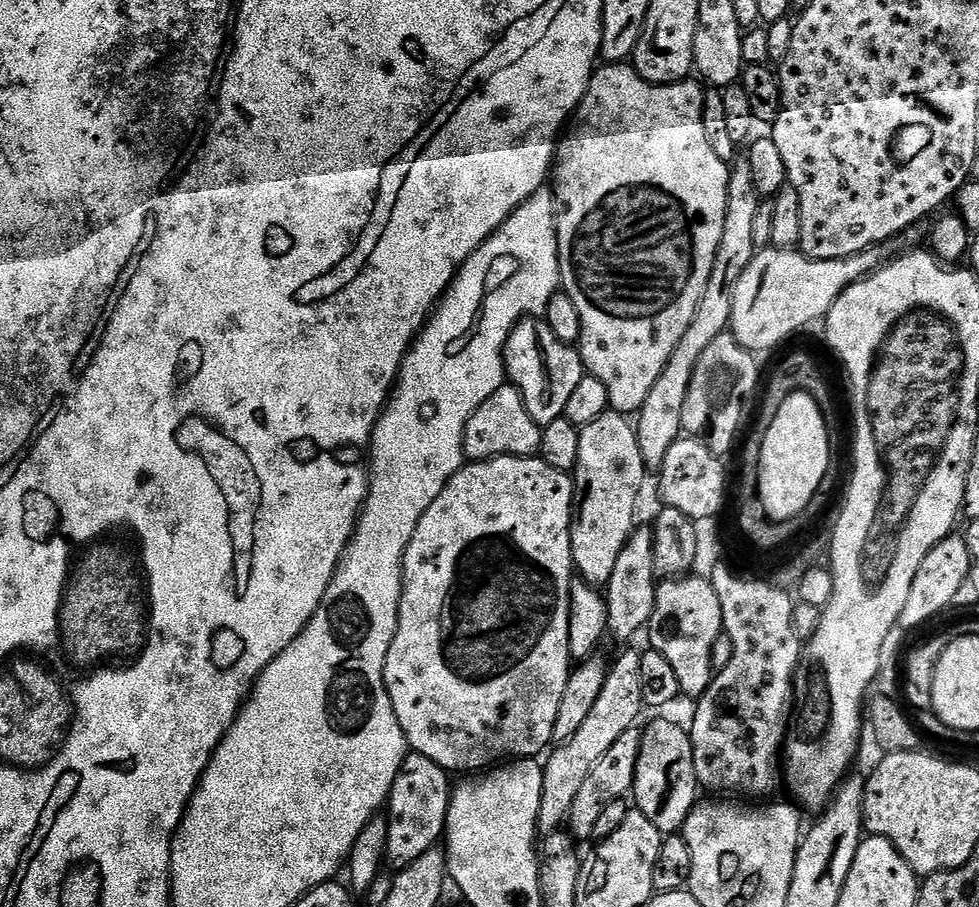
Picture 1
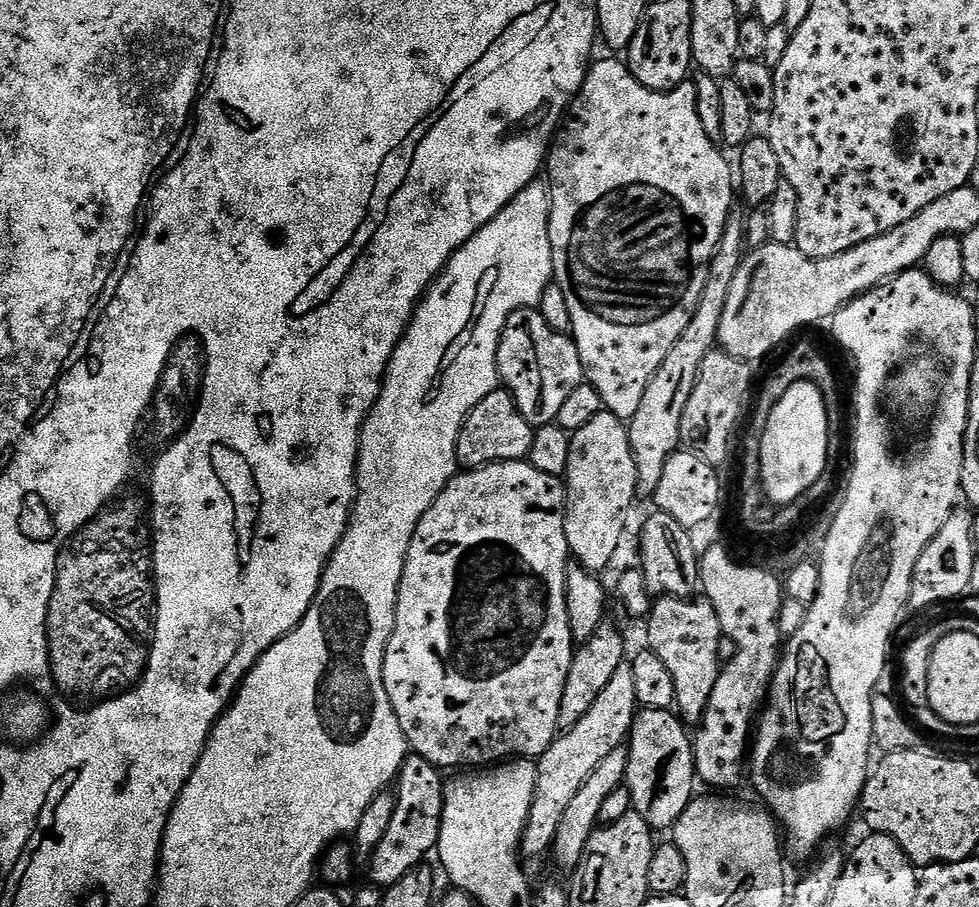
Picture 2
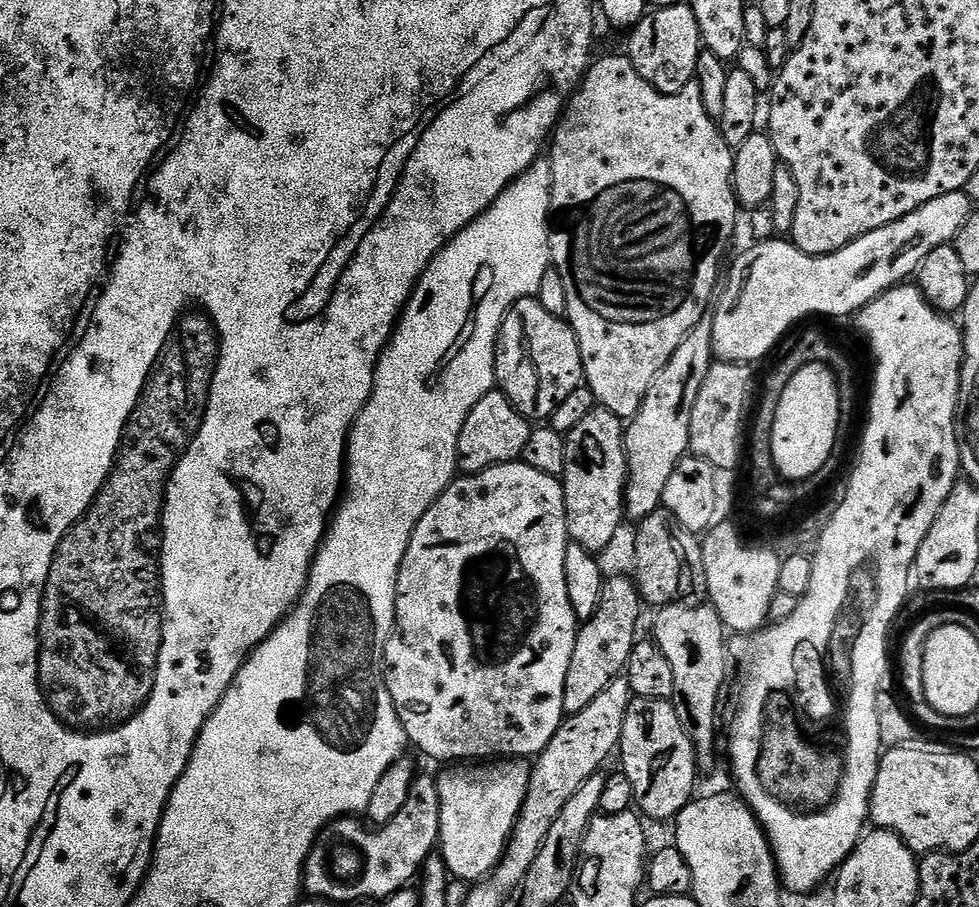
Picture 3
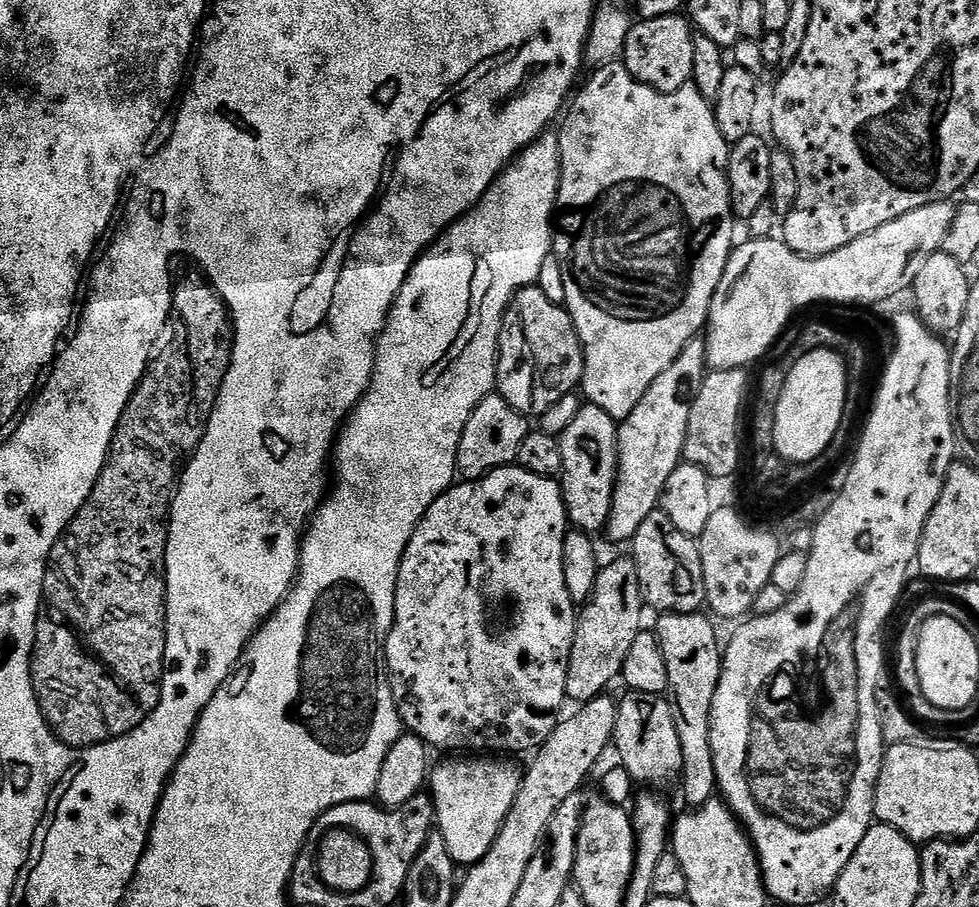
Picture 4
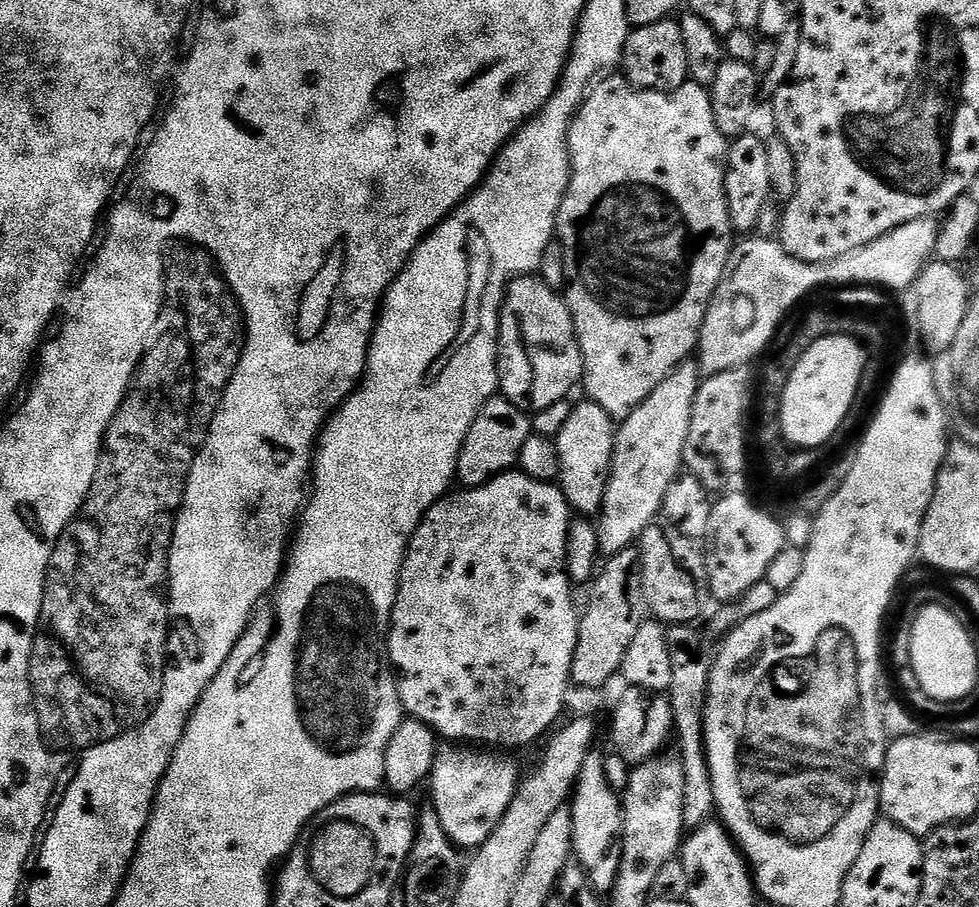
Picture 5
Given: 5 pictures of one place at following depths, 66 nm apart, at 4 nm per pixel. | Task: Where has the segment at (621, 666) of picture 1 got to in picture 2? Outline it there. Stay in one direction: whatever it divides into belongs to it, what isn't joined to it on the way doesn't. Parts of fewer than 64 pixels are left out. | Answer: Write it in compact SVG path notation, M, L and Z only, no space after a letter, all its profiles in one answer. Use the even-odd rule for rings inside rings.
M622 663L618 666L618 670L614 670L610 683L606 685L606 690L598 694L594 706L586 710L585 716L573 728L563 729L552 741L552 745L538 757L536 760L538 778L534 786L534 802L530 806L530 814L526 818L526 826L520 839L520 852L525 857L540 856L543 852L545 855L551 849L554 838L558 834L558 826L562 823L562 814L566 814L570 801L577 796L578 790L582 790L582 782L586 782L586 778L590 778L590 774L598 770L599 764L604 761L606 754L610 754L610 750L621 747L627 741L638 711L637 698L638 694L634 690L634 670L631 663Z

